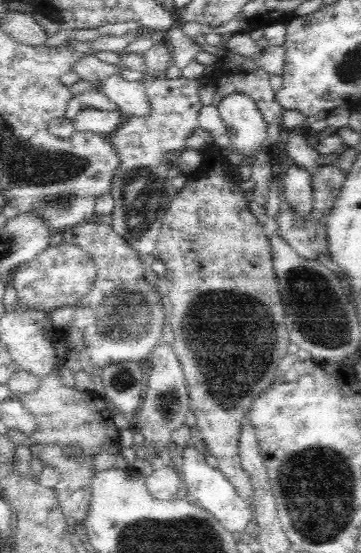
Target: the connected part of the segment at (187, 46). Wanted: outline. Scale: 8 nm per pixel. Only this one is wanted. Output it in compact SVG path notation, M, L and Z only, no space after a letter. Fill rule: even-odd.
M173 24L166 32L166 44L171 49L172 65L185 69L192 61L196 59L199 52L202 51L200 39L191 39L183 33L179 25Z

